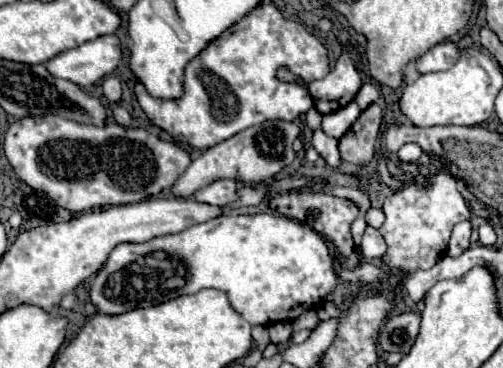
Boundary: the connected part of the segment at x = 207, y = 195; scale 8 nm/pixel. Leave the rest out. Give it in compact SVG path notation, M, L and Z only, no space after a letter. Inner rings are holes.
M217 180L217 182L209 184L207 188L201 188L195 194L195 200L203 202L203 204L225 208L227 204L237 200L237 192L235 190L237 190L237 184L233 180Z

